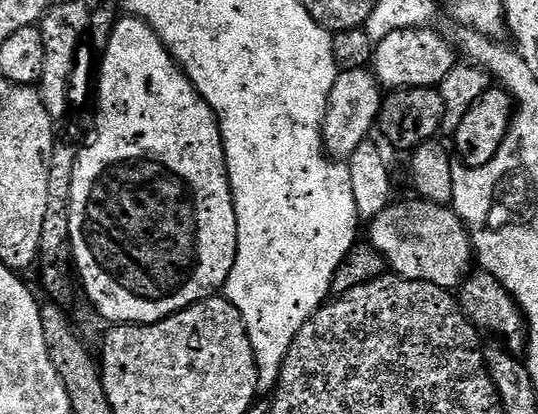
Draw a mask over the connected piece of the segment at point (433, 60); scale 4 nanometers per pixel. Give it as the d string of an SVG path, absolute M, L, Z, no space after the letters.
M434 27L402 28L391 32L375 44L373 71L376 80L387 90L401 88L438 88L440 82L457 63L457 48L450 44Z

